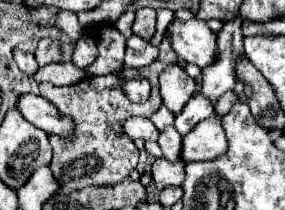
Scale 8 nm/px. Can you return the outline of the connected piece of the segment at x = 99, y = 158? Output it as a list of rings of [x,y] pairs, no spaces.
[[[167,37],[161,41],[159,47],[159,57],[139,69],[125,69],[127,79],[147,79],[151,83],[151,97],[145,103],[131,103],[123,91],[119,91],[119,79],[107,75],[107,77],[85,77],[83,81],[69,85],[69,87],[57,87],[51,83],[41,83],[41,97],[51,101],[59,111],[71,115],[77,123],[73,139],[59,139],[51,137],[51,147],[53,147],[53,159],[49,163],[55,179],[61,183],[61,193],[71,193],[89,185],[111,185],[111,183],[121,183],[135,167],[139,161],[139,149],[133,145],[127,135],[117,137],[111,131],[113,123],[123,125],[125,119],[129,117],[151,117],[161,105],[161,95],[159,95],[159,83],[157,77],[159,73],[177,63],[175,51],[171,51],[171,43],[167,43]]]

